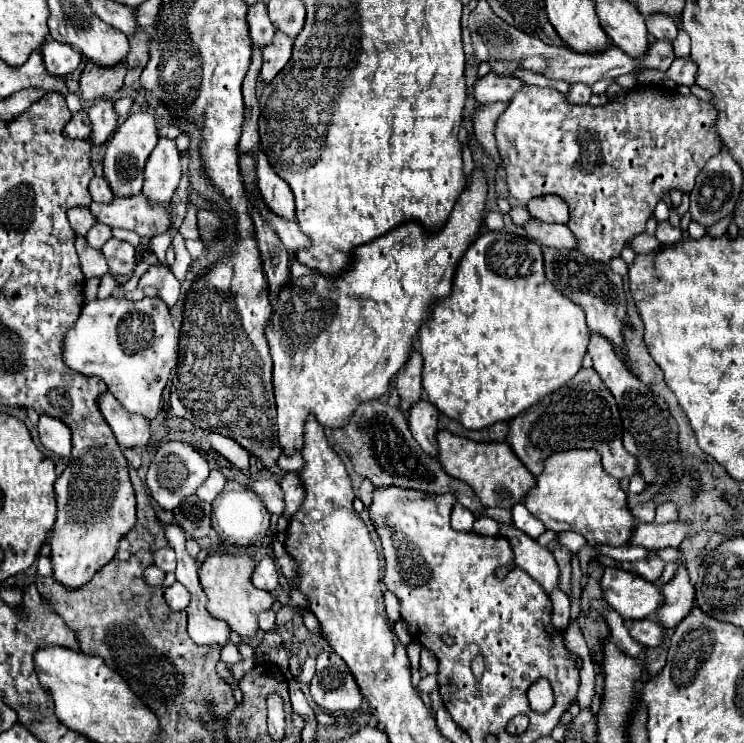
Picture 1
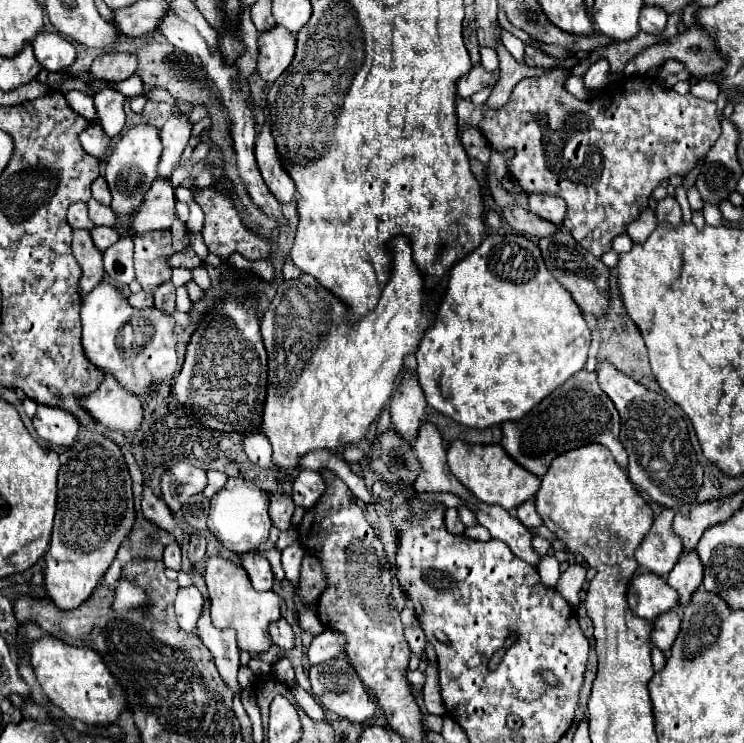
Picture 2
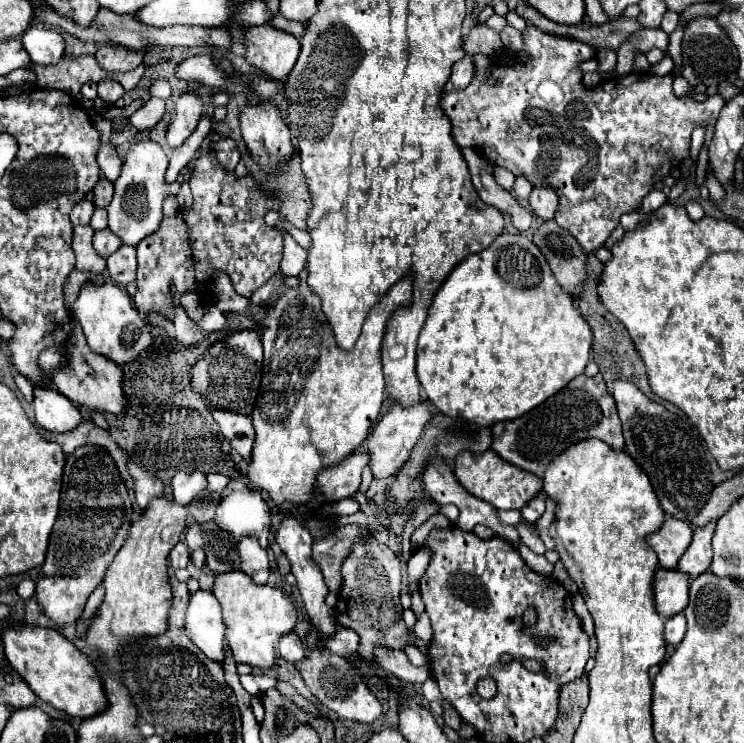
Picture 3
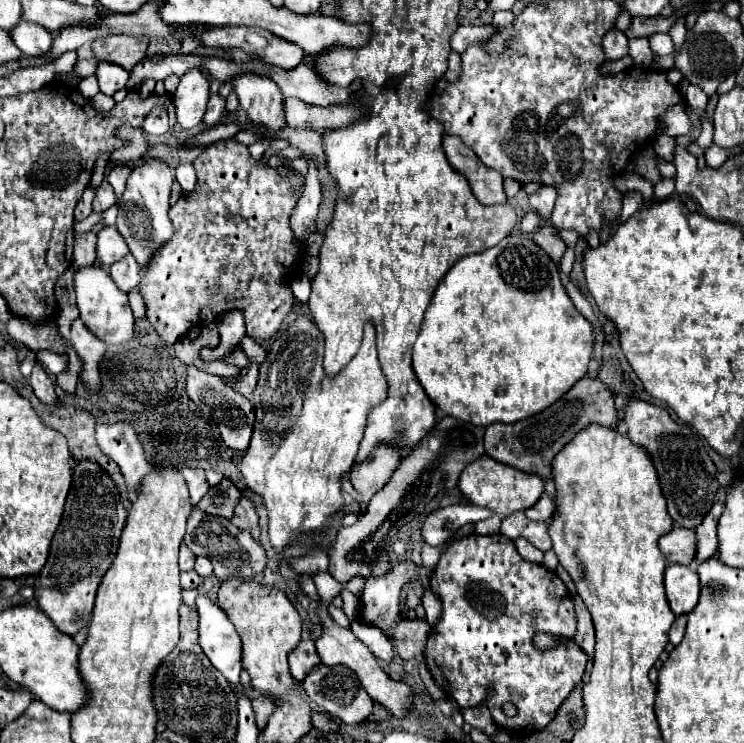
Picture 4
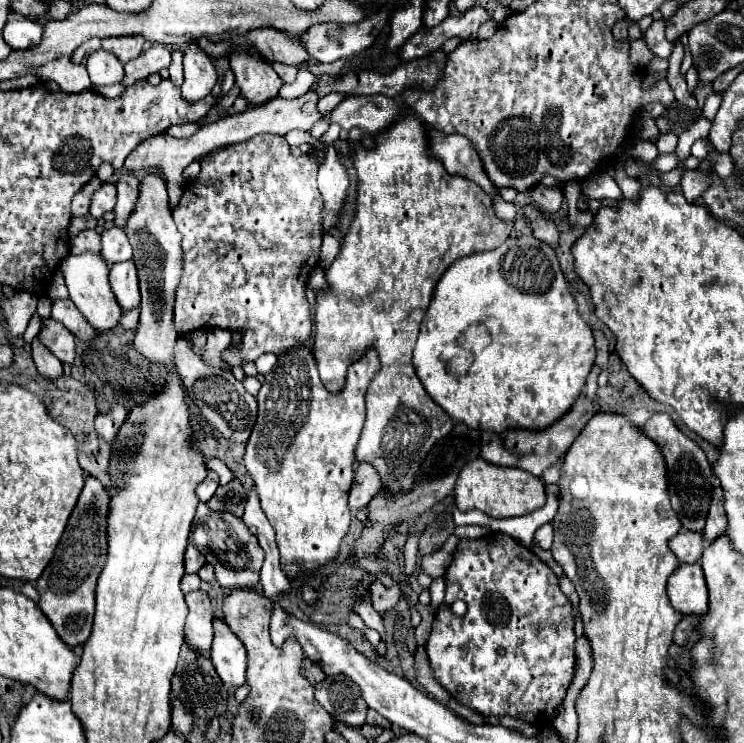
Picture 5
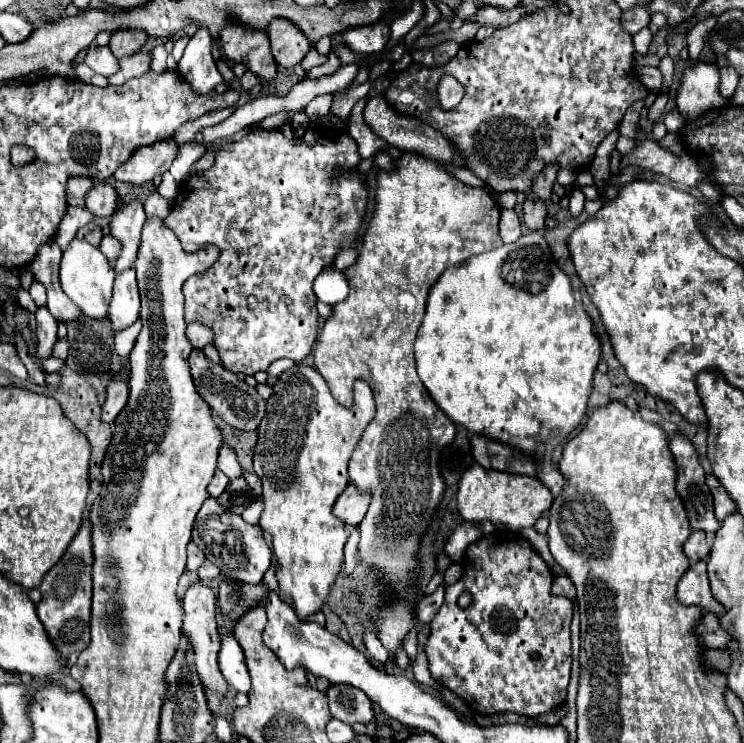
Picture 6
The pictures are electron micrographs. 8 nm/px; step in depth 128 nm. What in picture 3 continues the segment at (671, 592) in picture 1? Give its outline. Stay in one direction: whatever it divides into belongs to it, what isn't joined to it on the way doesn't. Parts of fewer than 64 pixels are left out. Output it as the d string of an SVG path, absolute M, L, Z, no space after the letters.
M710 522L702 528L694 530L694 540L690 548L680 558L678 570L690 574L692 578L700 576L700 572L706 572L712 562L712 536L716 530L716 522Z

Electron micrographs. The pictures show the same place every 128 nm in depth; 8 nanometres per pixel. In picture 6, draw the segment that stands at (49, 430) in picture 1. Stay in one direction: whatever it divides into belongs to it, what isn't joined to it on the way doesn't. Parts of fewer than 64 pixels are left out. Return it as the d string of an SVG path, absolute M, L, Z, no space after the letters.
M40 306L36 310L36 356L38 358L48 358L52 356L52 348L56 344L56 330L58 330L58 320L48 312L46 306Z

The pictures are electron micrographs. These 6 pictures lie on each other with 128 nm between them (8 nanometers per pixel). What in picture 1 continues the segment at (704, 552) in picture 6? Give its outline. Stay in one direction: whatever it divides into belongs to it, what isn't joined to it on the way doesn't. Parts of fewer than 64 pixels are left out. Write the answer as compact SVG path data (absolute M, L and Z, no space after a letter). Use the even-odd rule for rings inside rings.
M670 502L666 504L660 504L656 508L655 512L655 522L657 523L668 523L678 519L678 508ZM650 550L650 556L648 556L648 558L634 562L634 572L640 574L642 578L650 580L650 582L658 580L660 574L664 572L664 560L660 560L656 552L658 552L658 550Z

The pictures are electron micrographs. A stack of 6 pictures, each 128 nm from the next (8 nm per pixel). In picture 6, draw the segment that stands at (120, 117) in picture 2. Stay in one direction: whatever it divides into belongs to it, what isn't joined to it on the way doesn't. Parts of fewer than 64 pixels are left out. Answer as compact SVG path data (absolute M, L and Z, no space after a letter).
M92 46L88 48L88 54L86 54L86 60L84 60L94 72L102 74L102 76L112 76L118 72L118 58L110 52L108 46Z

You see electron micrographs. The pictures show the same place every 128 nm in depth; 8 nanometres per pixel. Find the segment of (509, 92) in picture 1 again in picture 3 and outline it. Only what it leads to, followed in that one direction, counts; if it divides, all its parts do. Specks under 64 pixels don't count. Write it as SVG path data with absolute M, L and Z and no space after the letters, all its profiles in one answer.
M464 56L462 60L458 60L454 66L452 66L452 76L448 78L446 86L444 86L444 92L454 92L456 88L466 88L472 80L472 56Z

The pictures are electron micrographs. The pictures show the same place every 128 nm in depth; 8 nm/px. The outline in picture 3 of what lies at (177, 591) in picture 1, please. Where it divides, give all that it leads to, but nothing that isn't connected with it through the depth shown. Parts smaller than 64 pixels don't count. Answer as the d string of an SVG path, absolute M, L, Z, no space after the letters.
M198 590L190 596L186 634L210 660L224 664L226 624L222 620L222 608L212 592Z

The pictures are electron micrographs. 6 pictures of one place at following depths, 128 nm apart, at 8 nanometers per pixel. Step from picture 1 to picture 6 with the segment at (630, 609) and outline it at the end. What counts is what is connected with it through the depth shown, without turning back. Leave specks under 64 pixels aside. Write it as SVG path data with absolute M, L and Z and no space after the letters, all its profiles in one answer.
M706 562L692 564L688 568L688 572L680 578L678 600L682 604L700 606L704 612L716 612L716 614L726 612L726 608L712 596L708 572L706 572Z

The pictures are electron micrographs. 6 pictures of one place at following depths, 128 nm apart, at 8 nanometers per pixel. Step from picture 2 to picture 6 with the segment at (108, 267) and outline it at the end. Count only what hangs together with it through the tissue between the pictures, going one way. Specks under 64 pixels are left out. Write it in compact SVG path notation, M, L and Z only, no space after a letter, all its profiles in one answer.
M128 270L116 276L114 280L114 294L110 298L108 320L112 324L112 332L118 334L120 330L132 326L140 314L140 294L136 286L136 272Z

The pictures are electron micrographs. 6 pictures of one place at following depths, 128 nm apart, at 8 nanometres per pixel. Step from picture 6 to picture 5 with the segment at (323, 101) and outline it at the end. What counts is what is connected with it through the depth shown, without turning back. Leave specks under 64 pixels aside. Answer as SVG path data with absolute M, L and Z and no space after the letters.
M308 92L306 96L294 98L294 100L286 100L282 96L272 98L270 102L262 104L262 106L250 106L248 110L234 114L234 116L224 116L216 122L204 124L194 136L190 138L172 138L170 134L164 136L152 136L148 140L144 140L144 144L139 144L126 158L124 168L128 172L138 172L138 170L158 170L158 174L166 180L168 186L168 196L170 196L170 208L174 208L184 192L184 168L188 164L192 164L194 160L200 160L204 156L208 156L210 152L236 144L236 142L244 142L250 140L258 134L288 134L290 130L310 130L318 120L322 120L322 114L316 108L318 104L318 94Z

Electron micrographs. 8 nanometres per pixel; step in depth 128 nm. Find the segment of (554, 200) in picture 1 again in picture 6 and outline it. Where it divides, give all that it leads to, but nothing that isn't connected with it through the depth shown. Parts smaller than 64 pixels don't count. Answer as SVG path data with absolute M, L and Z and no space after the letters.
M548 164L548 166L544 168L544 172L540 172L540 174L536 176L536 180L534 180L534 184L532 184L532 192L534 192L536 196L540 196L542 200L548 200L550 194L552 194L552 186L554 186L554 182L556 182L558 170L560 170L560 168L558 168L556 164Z

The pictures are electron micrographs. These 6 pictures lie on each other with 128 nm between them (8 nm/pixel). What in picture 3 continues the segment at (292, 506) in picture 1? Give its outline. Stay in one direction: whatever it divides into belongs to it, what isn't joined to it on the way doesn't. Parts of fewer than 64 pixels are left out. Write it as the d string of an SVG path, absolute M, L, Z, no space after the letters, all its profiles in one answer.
M354 452L348 460L344 460L344 464L338 464L336 468L324 468L318 478L320 490L328 496L328 500L334 502L354 496L360 487L362 472L368 462L367 453Z

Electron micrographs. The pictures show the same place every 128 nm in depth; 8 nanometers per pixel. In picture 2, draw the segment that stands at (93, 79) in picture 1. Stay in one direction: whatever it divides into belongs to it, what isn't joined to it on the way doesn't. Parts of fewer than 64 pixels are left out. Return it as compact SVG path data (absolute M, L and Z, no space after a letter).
M104 52L96 56L90 68L90 76L98 82L122 82L136 72L138 60L134 54L126 52Z

